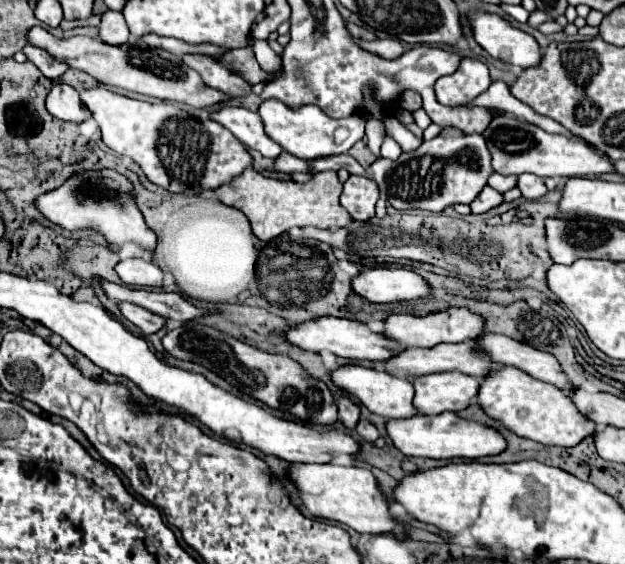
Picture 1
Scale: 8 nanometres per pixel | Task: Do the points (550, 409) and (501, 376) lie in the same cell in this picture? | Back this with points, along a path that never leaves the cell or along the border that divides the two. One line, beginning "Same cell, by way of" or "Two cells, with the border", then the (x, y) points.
Same cell, by way of (521, 400)

